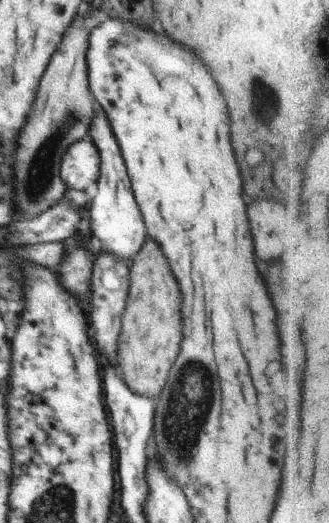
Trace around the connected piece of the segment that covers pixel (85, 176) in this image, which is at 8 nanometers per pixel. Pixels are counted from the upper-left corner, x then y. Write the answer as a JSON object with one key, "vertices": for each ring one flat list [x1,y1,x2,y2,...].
{"vertices":[[76,141,62,156,60,178,67,189,86,190,99,177,100,155,95,144]]}

